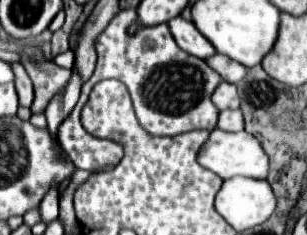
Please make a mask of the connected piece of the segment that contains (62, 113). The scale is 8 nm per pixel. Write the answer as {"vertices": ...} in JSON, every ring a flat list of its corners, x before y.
{"vertices":[[73,72,71,80,69,80,69,88,65,88,65,92,61,92,61,96,55,96,51,102,49,102,49,108,45,110,45,116,47,116,47,130,49,134,53,136,53,140,59,144,57,140,57,134,59,134,59,126,61,122,71,114,73,106,77,104,79,100,79,90,81,90,81,80,77,80,77,72]]}

